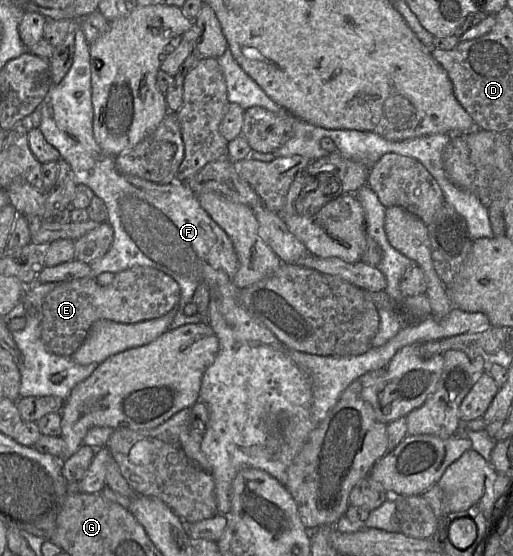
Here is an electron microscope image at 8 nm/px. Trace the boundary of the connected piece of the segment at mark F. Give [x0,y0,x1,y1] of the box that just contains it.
[21,28,492,515]

